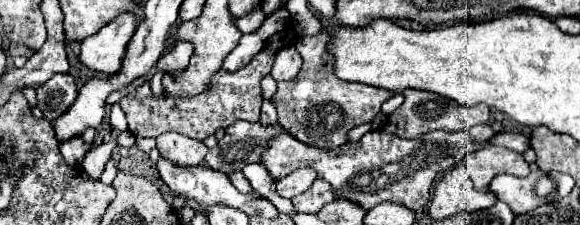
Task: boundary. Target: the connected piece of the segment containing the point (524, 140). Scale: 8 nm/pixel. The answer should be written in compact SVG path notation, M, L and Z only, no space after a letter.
M499 132L495 134L493 138L489 138L487 142L483 144L497 144L497 146L505 146L509 150L515 150L515 152L525 152L529 150L529 138L525 134L519 134L519 132Z

